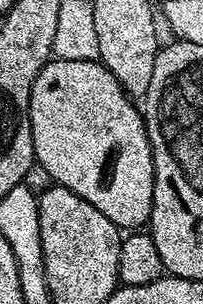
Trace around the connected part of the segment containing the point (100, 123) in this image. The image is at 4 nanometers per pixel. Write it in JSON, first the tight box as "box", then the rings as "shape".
{"box":[30,59,154,231],"shape":[[[51,59],[36,75],[36,83],[32,83],[32,91],[30,92],[30,126],[32,127],[32,143],[34,144],[34,159],[40,166],[44,167],[44,171],[48,171],[51,182],[55,185],[62,185],[68,191],[72,191],[76,195],[80,195],[80,199],[84,199],[88,203],[92,203],[92,207],[96,207],[96,211],[100,211],[100,215],[104,215],[111,223],[117,225],[122,231],[138,231],[149,222],[150,212],[152,211],[152,191],[154,190],[154,152],[150,146],[150,136],[146,130],[146,118],[143,110],[138,109],[135,102],[120,87],[120,83],[116,79],[116,75],[112,75],[112,71],[108,71],[99,60],[96,61],[60,61]]]}

